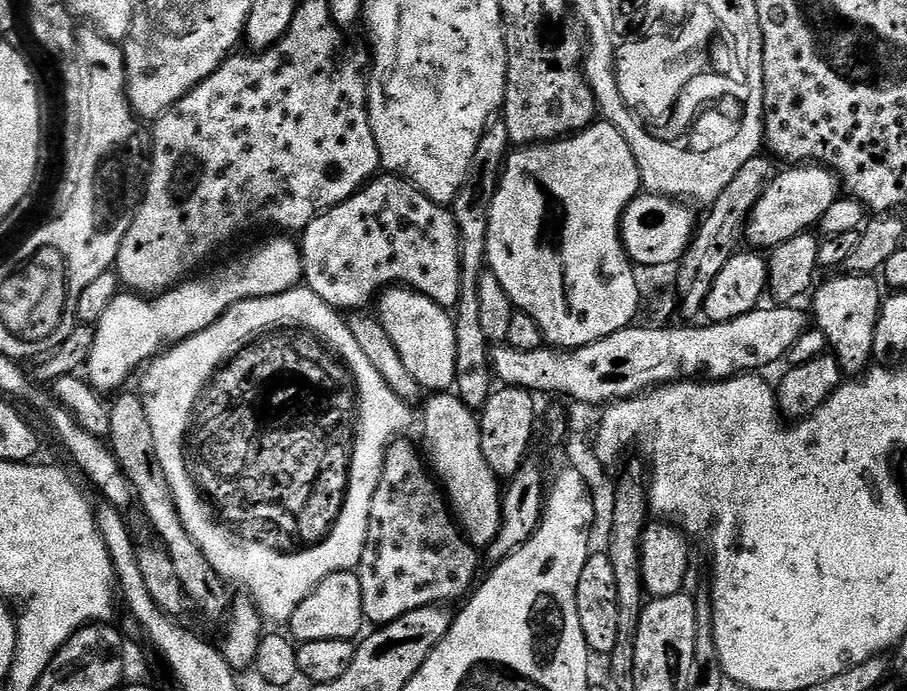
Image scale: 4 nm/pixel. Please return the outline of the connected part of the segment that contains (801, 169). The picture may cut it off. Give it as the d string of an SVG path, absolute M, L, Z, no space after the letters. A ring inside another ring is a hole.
M814 163L785 167L777 171L774 182L766 188L766 194L758 198L758 206L754 206L748 225L744 227L744 240L752 243L749 245L756 250L782 246L782 242L790 242L790 238L815 229L826 210L830 210L841 196L840 177L832 169Z

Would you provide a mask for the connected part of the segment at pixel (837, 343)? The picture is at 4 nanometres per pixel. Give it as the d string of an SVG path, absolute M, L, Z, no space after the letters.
M832 274L829 276L832 277L821 288L819 285L811 297L814 324L817 329L824 332L827 347L831 349L837 362L840 363L841 373L848 375L849 372L852 375L849 377L856 378L873 363L874 328L878 326L882 284L872 274Z

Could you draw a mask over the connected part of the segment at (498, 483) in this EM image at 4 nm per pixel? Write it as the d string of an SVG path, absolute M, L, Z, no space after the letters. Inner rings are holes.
M451 391L437 392L427 397L424 404L424 444L422 455L430 469L431 475L438 481L452 513L452 518L469 544L477 550L487 549L496 539L502 518L502 481L486 466L486 458L482 458L482 438L480 437L480 421L477 413L467 408L460 397Z

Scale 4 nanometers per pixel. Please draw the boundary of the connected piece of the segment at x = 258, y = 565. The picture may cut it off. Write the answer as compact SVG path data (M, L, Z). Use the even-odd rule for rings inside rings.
M297 286L291 288L288 292L283 292L277 296L267 296L266 298L254 298L253 300L243 300L234 305L230 310L226 310L226 314L222 314L222 318L215 320L210 326L206 326L206 330L202 330L198 334L194 334L190 338L181 340L179 344L171 345L167 350L160 353L143 369L142 377L144 381L138 387L139 395L144 398L146 406L146 414L150 418L150 430L154 430L154 446L158 450L158 462L162 466L162 470L166 474L166 482L170 484L170 490L176 499L176 505L181 514L183 514L183 522L198 522L206 528L236 528L242 522L260 522L266 520L270 516L276 516L280 512L344 512L344 520L340 520L340 524L336 528L336 532L332 532L332 540L328 540L328 544L324 544L324 548L316 548L316 552L304 552L304 556L292 556L292 560L280 560L280 556L272 556L272 552L264 552L264 548L252 548L252 552L248 552L248 560L244 560L244 556L236 556L236 568L248 568L248 576L244 576L244 572L240 572L240 576L234 577L231 583L233 585L244 587L247 599L255 604L256 609L260 611L261 617L265 621L281 620L287 622L292 619L294 610L298 610L298 606L305 598L313 592L320 583L328 577L331 572L350 572L360 567L360 559L362 558L362 550L366 542L366 534L370 526L370 502L374 498L374 490L378 490L378 478L382 474L382 466L384 465L384 451L388 449L388 445L397 439L408 428L408 423L412 420L412 412L409 405L402 399L398 398L398 394L394 394L394 390L390 390L390 386L386 386L386 382L380 380L378 370L374 370L374 366L370 366L369 360L362 354L358 342L354 338L354 334L350 334L350 326L347 319L336 309L331 308L326 302L322 302L322 298L318 298L318 294L314 294L314 290L310 290L306 286ZM200 502L208 508L208 512L200 512Z

